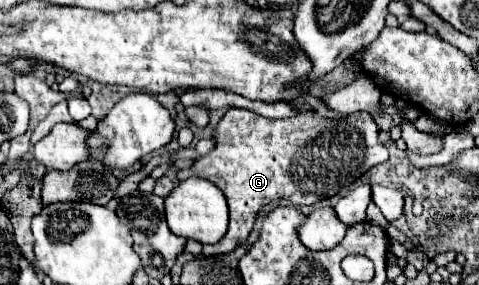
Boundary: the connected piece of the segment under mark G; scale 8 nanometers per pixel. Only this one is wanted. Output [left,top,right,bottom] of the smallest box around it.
[178,108,388,256]

